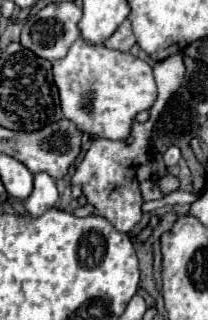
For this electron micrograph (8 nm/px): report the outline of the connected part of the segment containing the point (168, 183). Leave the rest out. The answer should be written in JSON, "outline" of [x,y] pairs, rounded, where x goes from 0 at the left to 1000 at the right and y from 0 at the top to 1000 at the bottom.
{"outline":[[[784,544],[755,569],[764,569],[764,588],[774,588],[784,606],[822,606],[832,594],[861,594],[861,581],[870,581],[861,556],[822,550],[822,544]]]}

